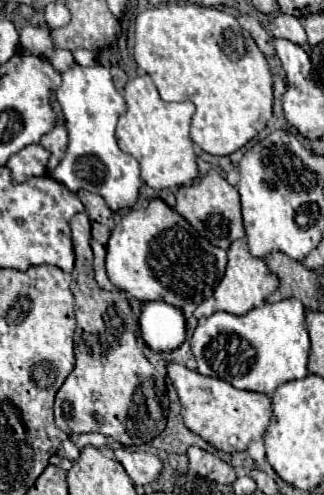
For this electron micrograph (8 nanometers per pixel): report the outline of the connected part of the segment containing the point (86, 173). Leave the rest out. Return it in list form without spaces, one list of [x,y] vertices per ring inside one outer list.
[[[101,64],[89,68],[73,66],[63,74],[63,82],[55,90],[55,98],[61,104],[65,116],[69,146],[65,158],[53,170],[53,178],[71,192],[87,190],[99,194],[113,212],[119,212],[129,210],[137,202],[143,182],[139,178],[139,162],[133,156],[121,152],[117,146],[115,126],[117,118],[125,114],[127,102],[123,96],[125,84],[123,90],[115,86],[113,68],[105,68]]]

